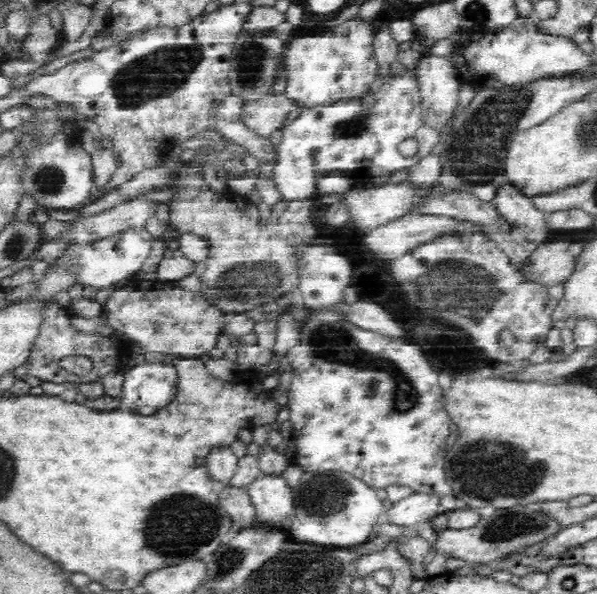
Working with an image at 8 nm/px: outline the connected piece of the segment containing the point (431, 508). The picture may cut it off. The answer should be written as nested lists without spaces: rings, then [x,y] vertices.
[[[414,492],[393,502],[381,516],[381,522],[397,527],[417,527],[438,515],[439,499],[433,495]]]

